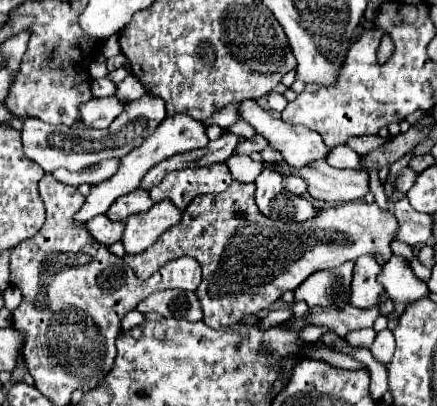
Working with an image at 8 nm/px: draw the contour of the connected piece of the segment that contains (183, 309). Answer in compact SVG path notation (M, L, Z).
M163 290L155 292L143 302L137 304L139 312L159 312L165 318L185 318L189 322L201 320L201 308L197 302L195 292L183 292L183 290Z

